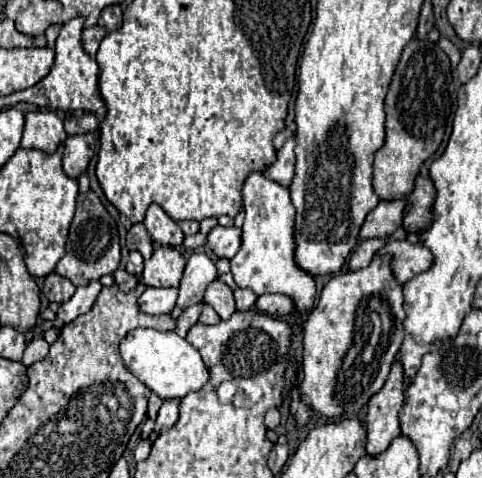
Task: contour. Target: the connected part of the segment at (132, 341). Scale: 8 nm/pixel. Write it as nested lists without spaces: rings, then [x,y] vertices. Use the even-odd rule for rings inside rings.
[[[134,329],[124,341],[120,341],[120,357],[126,369],[130,369],[140,383],[144,383],[160,399],[182,399],[190,391],[202,389],[208,381],[208,371],[200,353],[174,331],[156,329]]]

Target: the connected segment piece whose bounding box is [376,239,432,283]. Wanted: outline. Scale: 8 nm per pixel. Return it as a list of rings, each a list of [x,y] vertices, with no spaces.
[[[390,239],[376,255],[392,255],[392,273],[398,283],[410,281],[412,275],[426,271],[432,265],[432,253],[422,245]]]

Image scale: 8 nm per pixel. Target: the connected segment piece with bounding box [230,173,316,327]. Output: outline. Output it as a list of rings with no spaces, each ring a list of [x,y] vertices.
[[[252,173],[242,189],[244,195],[244,225],[242,225],[242,245],[240,251],[234,255],[234,259],[230,261],[232,265],[232,275],[238,287],[248,287],[252,289],[256,295],[262,293],[282,293],[288,295],[294,303],[294,317],[296,317],[296,325],[302,327],[306,323],[308,311],[314,305],[314,297],[316,297],[316,283],[314,277],[310,273],[304,273],[304,269],[296,269],[296,261],[294,261],[294,253],[296,253],[296,241],[292,237],[294,233],[294,205],[290,201],[290,193],[286,187],[278,185],[276,181],[266,179],[262,173]]]

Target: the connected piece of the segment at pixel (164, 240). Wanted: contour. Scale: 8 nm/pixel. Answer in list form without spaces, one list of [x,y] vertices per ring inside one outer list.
[[[152,203],[146,211],[146,217],[144,217],[144,225],[150,233],[150,237],[160,243],[160,245],[170,245],[170,247],[178,247],[182,245],[182,237],[184,233],[180,231],[180,227],[176,225],[174,219],[170,219],[160,205]]]

